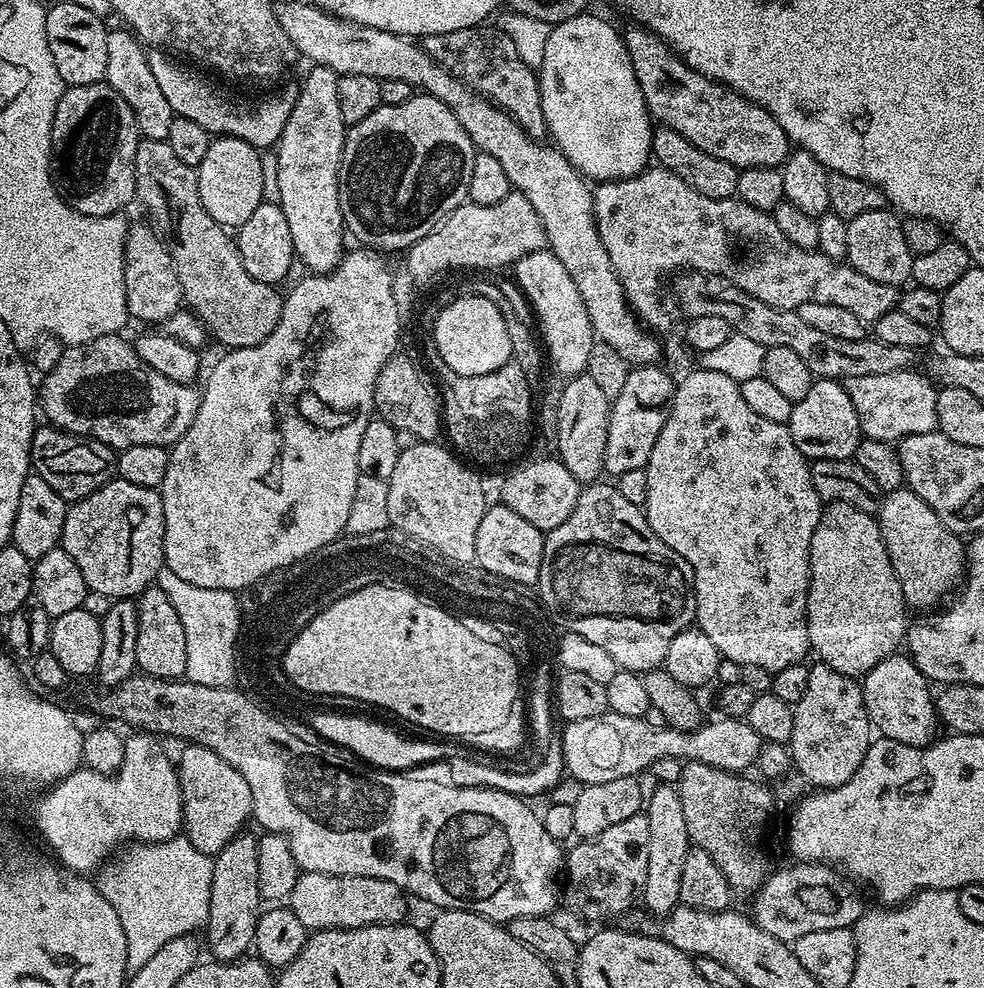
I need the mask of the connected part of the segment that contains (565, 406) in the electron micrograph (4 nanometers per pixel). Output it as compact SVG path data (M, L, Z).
M586 374L571 377L568 384L560 392L560 401L556 404L556 452L561 464L574 474L574 478L581 482L592 482L597 479L596 475L604 472L603 450L606 448L607 422L610 402L602 390L598 390L594 380Z

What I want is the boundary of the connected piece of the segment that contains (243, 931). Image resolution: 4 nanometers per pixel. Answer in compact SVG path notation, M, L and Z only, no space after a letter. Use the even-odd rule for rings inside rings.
M241 834L234 837L221 852L215 853L214 859L212 861L212 881L210 882L210 900L208 902L208 918L206 921L206 929L208 928L208 946L206 942L206 948L212 951L211 959L216 962L235 962L241 957L245 955L244 952L253 947L252 939L254 938L254 934L256 933L256 918L258 913L261 911L262 908L262 901L260 898L260 887L258 886L258 874L257 874L257 864L258 864L258 856L256 854L256 842L257 837L247 836L247 834Z

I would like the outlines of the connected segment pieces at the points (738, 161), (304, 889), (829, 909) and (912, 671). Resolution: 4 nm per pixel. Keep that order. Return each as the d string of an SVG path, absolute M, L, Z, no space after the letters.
M631 26L623 29L624 45L630 54L630 66L634 66L634 78L638 78L638 86L642 90L642 98L648 107L648 115L657 125L678 130L686 142L694 142L698 150L710 154L714 158L722 158L722 162L730 162L737 170L746 168L780 168L790 155L790 141L782 126L764 109L744 96L740 96L733 88L719 84L716 80L698 74L686 61L681 60L659 36L649 32L647 28Z
M301 871L292 887L292 913L309 930L322 928L361 928L371 924L398 924L405 919L409 901L404 889L382 878L332 876L328 872Z
M796 862L793 863L793 868L780 868L771 873L768 879L764 881L764 885L760 887L759 892L755 893L754 900L756 900L756 905L753 906L751 915L754 917L755 922L759 928L766 930L766 934L774 934L774 938L783 940L785 942L795 942L798 938L803 938L805 934L814 934L817 930L838 930L839 928L852 928L860 921L861 916L864 915L866 911L866 905L864 905L864 900L860 897L860 892L855 883L841 869L826 864L823 862Z
M893 654L878 662L878 666L871 668L862 678L862 687L866 714L873 729L883 739L915 748L933 743L937 735L936 728L938 729L936 701L933 693L928 693L930 681L921 674L918 666L907 655Z

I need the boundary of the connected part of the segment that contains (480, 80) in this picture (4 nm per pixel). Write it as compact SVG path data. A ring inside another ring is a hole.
M475 26L429 36L423 41L422 47L440 67L461 80L476 95L483 96L513 116L516 125L533 141L543 141L546 129L537 73L528 68L522 58L518 58L518 50L514 50L514 42L510 42L510 38L503 36L495 27L488 27Z

